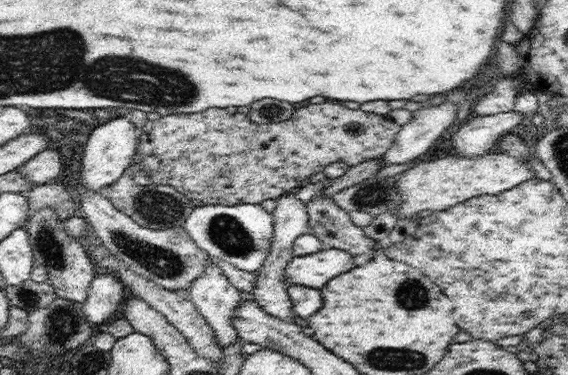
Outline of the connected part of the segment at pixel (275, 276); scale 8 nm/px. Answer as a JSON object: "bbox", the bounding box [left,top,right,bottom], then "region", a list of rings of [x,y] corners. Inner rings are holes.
{"bbox":[252,194,309,322],"region":[[[283,194],[277,199],[276,208],[273,211],[273,243],[270,253],[259,269],[255,286],[252,291],[254,301],[266,310],[271,316],[279,320],[294,322],[293,305],[288,293],[288,285],[285,282],[285,267],[288,262],[295,256],[293,252],[293,243],[297,237],[306,234],[309,229],[309,215],[307,204],[305,204],[296,194]]]}

